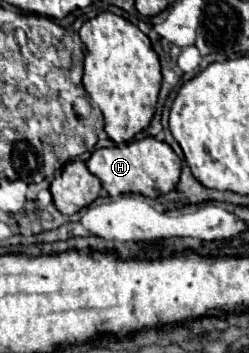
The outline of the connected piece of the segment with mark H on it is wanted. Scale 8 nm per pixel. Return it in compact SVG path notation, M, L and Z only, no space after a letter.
M144 137L140 141L132 141L132 143L124 143L124 145L116 145L116 147L106 147L106 149L96 149L92 153L92 157L86 161L90 173L94 173L100 181L102 187L108 191L110 197L122 195L122 193L140 193L144 197L158 197L164 193L170 193L180 177L180 157L172 151L172 147L164 141L158 141L154 137Z

